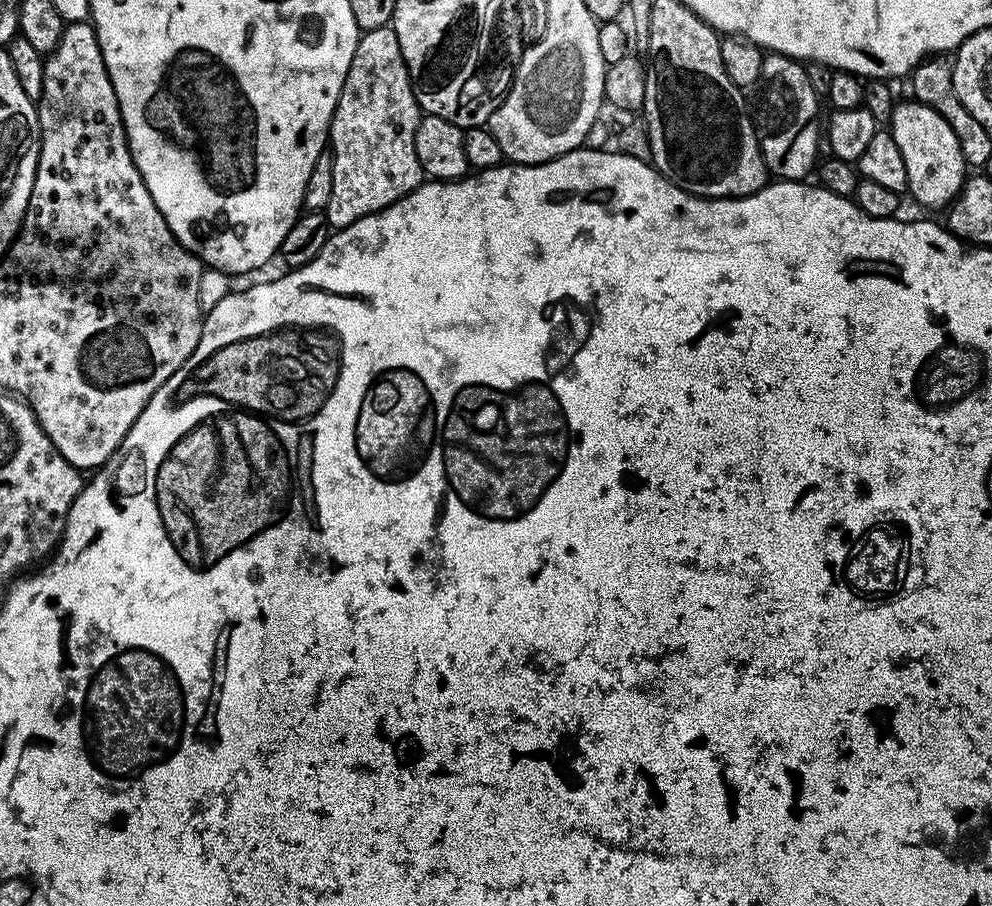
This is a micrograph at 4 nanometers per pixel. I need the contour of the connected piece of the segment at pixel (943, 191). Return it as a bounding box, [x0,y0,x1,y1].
[890,98,966,209]

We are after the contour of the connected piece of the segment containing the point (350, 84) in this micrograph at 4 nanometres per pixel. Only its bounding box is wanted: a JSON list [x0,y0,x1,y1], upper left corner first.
[326,26,425,229]

